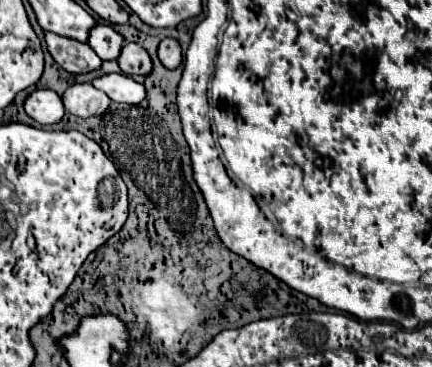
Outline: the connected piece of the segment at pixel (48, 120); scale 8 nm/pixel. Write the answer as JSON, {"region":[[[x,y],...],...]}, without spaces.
{"region":[[[36,89],[24,103],[26,113],[40,125],[54,125],[58,123],[66,109],[62,105],[62,97],[50,89]]]}

